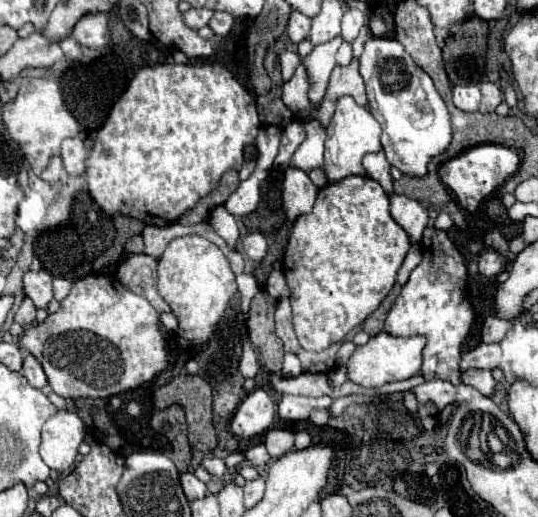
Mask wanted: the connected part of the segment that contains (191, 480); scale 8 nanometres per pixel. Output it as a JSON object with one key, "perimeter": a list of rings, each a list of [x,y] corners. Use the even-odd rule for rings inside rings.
{"perimeter":[[[184,472],[180,474],[180,484],[182,484],[182,490],[186,494],[188,500],[194,500],[194,498],[202,498],[208,490],[206,490],[206,484],[200,482],[194,474],[190,472]]]}

